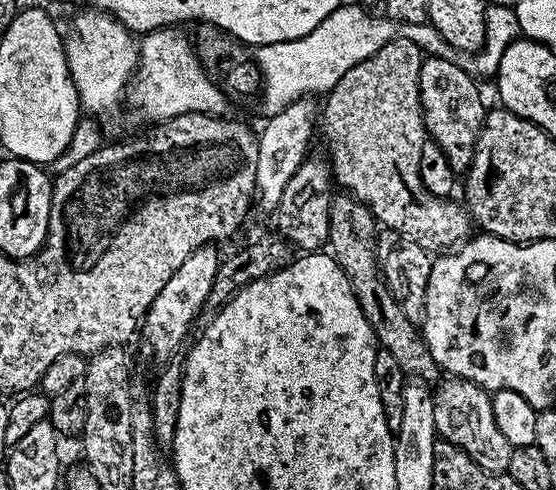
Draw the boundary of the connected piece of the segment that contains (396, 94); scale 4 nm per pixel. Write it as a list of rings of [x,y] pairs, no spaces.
[[[402,39],[390,41],[386,45],[382,45],[382,49],[378,49],[378,53],[374,53],[366,61],[354,65],[354,69],[350,69],[350,73],[346,73],[346,77],[342,77],[342,81],[338,81],[338,85],[334,85],[334,89],[327,92],[325,99],[328,100],[322,103],[324,139],[328,142],[328,155],[326,154],[326,159],[330,164],[330,175],[334,180],[335,186],[343,189],[360,203],[365,203],[371,209],[372,216],[376,218],[377,224],[383,225],[387,230],[397,231],[406,237],[410,237],[410,241],[418,241],[418,245],[422,245],[430,253],[444,253],[449,249],[455,248],[461,241],[467,240],[470,235],[468,230],[473,230],[474,224],[467,210],[455,198],[443,199],[442,197],[434,197],[434,193],[430,193],[430,189],[426,189],[426,185],[422,185],[422,173],[418,173],[418,160],[422,154],[422,145],[426,138],[424,118],[420,108],[420,86],[418,85],[418,73],[420,72],[421,62],[421,49],[414,42]]]

